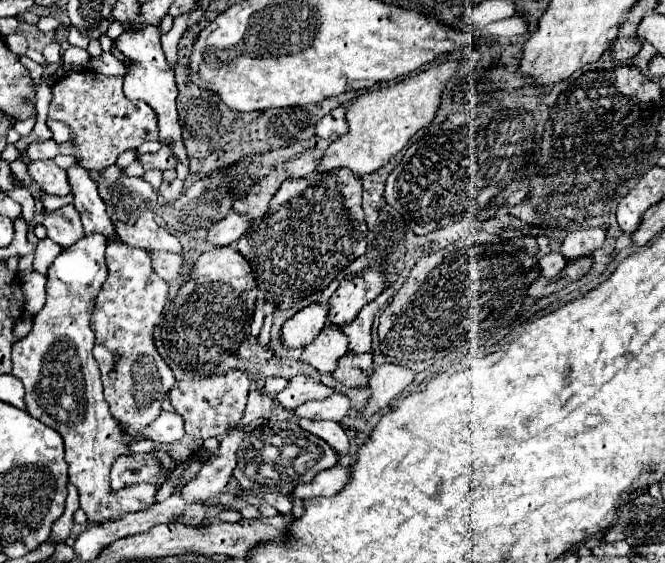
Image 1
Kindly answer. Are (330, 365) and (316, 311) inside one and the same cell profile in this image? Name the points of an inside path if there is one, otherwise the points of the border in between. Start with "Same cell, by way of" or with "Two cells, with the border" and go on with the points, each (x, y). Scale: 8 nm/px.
Two cells, with the border (304, 348), (317, 338), (321, 330), (326, 326), (326, 323), (328, 323)

